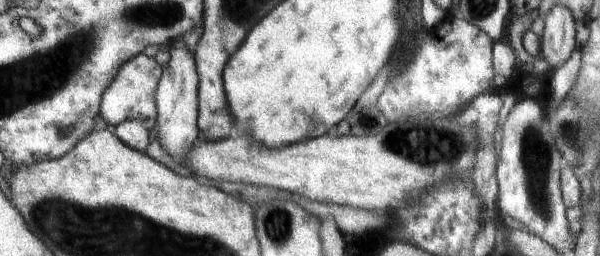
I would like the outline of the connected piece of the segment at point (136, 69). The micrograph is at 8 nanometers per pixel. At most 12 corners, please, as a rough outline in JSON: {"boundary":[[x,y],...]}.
{"boundary":[[145,53],[123,65],[103,99],[103,124],[157,125],[163,68]]}

